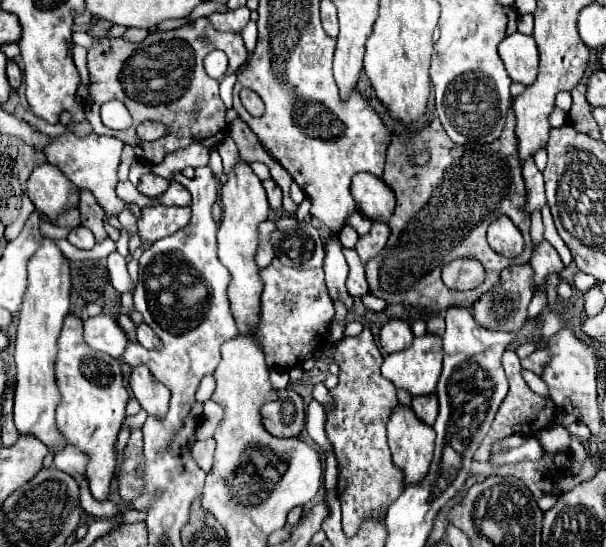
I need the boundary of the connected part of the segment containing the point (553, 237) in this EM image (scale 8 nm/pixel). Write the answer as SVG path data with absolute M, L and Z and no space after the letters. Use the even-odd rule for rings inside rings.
M548 207L542 209L542 221L544 221L544 239L558 251L562 263L564 263L564 265L570 265L570 263L572 263L572 255L570 255L568 247L564 245L564 241L560 239L558 231L556 231L556 227L554 227L552 215L550 215L550 211L548 211Z

